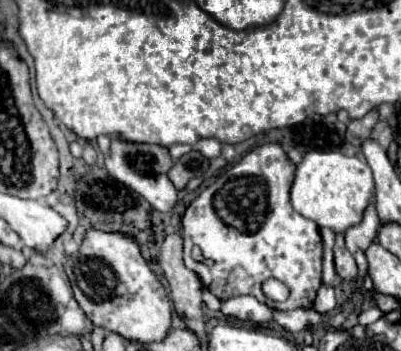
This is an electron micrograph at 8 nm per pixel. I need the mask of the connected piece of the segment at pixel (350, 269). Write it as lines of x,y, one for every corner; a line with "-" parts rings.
340,233
336,235
336,249
334,249
334,265
336,265
338,275
344,279
356,279
358,267
356,267
354,257
350,255
350,251
346,251
344,247
338,247
338,245
344,245
344,237

